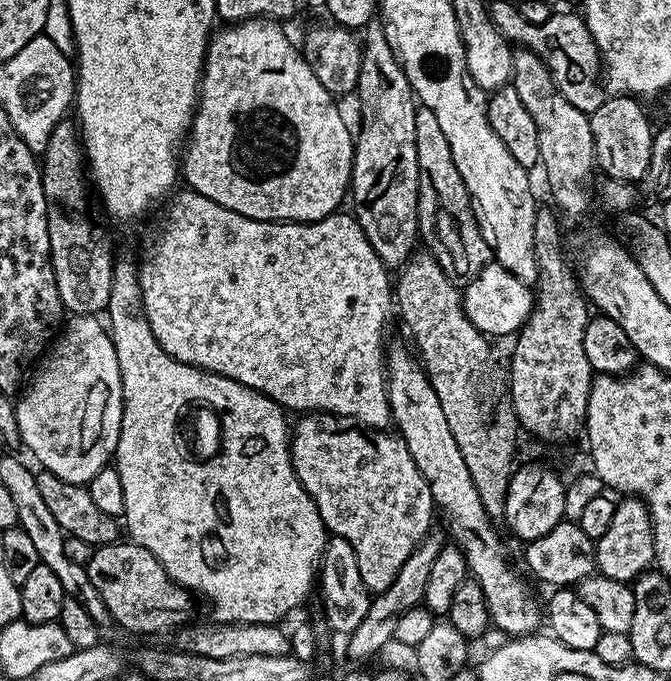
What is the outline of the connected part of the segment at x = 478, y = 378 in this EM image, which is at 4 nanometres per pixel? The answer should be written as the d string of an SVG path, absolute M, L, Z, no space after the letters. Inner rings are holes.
M413 251L404 267L399 269L397 276L400 277L395 277L394 280L394 300L398 305L398 316L404 319L409 334L416 339L415 351L418 353L418 359L424 371L428 373L430 386L434 386L434 394L438 394L438 402L442 402L450 434L454 434L454 442L458 442L462 458L466 458L470 478L474 478L474 490L478 490L478 498L482 498L482 506L488 519L493 522L503 521L508 483L512 481L514 471L512 459L516 456L518 421L516 411L512 408L511 395L506 391L505 377L504 380L500 377L500 372L492 361L489 337L477 330L470 318L466 318L462 292L457 281L451 280L444 273L443 266L436 261L431 252Z

